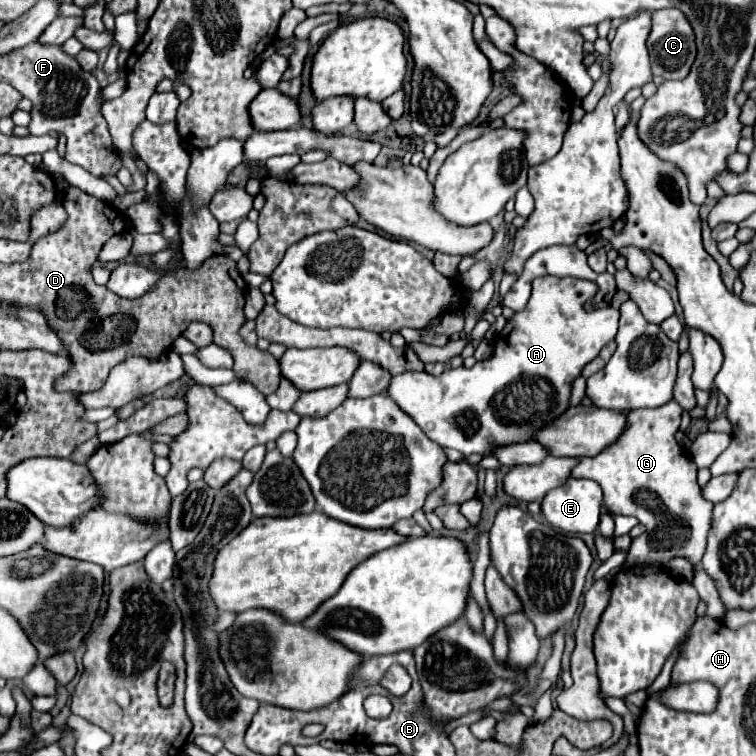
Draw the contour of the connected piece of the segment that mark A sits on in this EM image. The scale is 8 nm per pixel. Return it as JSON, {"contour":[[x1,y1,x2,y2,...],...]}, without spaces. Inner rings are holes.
{"contour":[[541,277,533,281,533,293,527,307,507,319,503,331,495,339,493,355,485,361,475,363,471,369,457,367,445,369,439,377,425,371,405,371,391,379,391,399,409,413,415,423,441,447,457,449,463,455,491,455,497,447,527,443,535,439,535,433,553,423,569,409,571,385,581,369,599,355,599,351,617,335,619,311,603,307,593,313,583,309,585,301,593,299,597,285,575,277]]}

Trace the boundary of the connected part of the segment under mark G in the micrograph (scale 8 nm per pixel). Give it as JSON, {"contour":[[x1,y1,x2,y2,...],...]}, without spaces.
{"contour":[[677,401,653,411,631,411,629,431,625,431,625,435,621,435,621,439,617,439,613,447,607,447,605,451,601,451,601,455,595,455,593,459,579,459,579,463,571,469,573,479,593,479,601,485,605,493,603,507,609,515,633,515,645,527,645,533,633,539,625,559,625,567,647,563,665,565,673,557,687,557,693,565,699,565,701,555,705,553,713,503,703,499,701,487,697,485,697,467,693,461,689,461,689,455,675,441,675,433,679,431,681,423,681,413,683,407]]}

